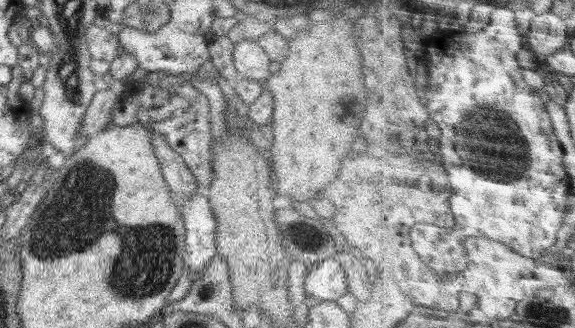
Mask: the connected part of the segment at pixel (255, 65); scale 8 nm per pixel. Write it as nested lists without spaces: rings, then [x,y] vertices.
[[[242,40],[234,43],[234,67],[242,78],[264,83],[269,77],[269,56],[253,40]]]

